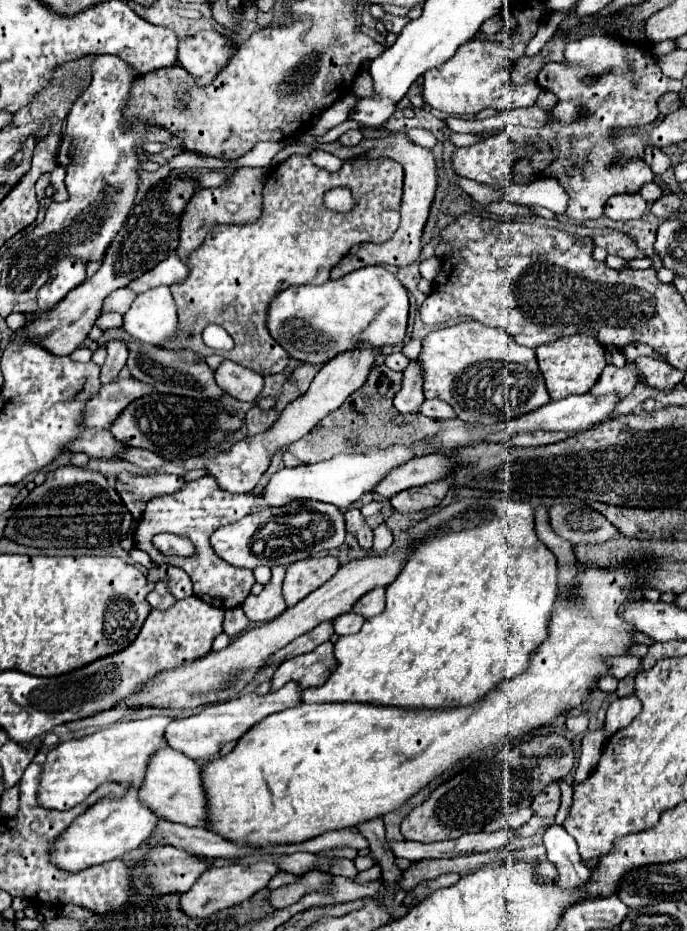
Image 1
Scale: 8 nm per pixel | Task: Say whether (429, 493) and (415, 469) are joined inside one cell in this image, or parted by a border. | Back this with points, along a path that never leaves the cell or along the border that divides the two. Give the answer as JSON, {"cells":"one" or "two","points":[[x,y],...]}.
{"cells":"two","points":[[389,500],[398,492],[403,492],[408,488],[417,488],[418,486],[424,486],[424,484],[436,482],[436,480],[448,478]]}

